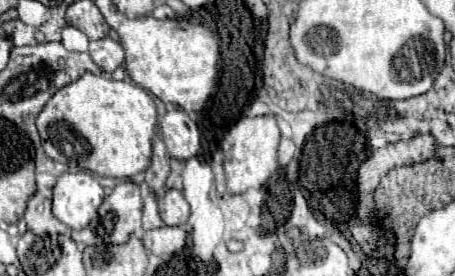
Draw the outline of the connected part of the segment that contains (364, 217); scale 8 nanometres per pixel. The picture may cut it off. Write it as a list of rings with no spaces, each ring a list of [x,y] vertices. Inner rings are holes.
[[[414,134],[411,139],[406,138],[407,135],[403,136],[404,137],[401,140],[396,141],[397,143],[388,144],[386,145],[387,147],[382,147],[383,149],[371,149],[369,147],[369,159],[367,157],[367,161],[359,167],[359,177],[357,177],[357,187],[359,187],[359,207],[357,207],[357,215],[359,215],[359,219],[361,219],[363,223],[371,223],[371,219],[373,219],[373,213],[375,213],[373,193],[375,193],[375,187],[379,185],[379,181],[381,181],[383,175],[387,175],[391,169],[395,169],[395,167],[399,167],[399,165],[411,165],[411,163],[417,163],[417,161],[427,161],[427,159],[433,157],[433,153],[435,153],[435,139],[433,139],[430,134]]]

